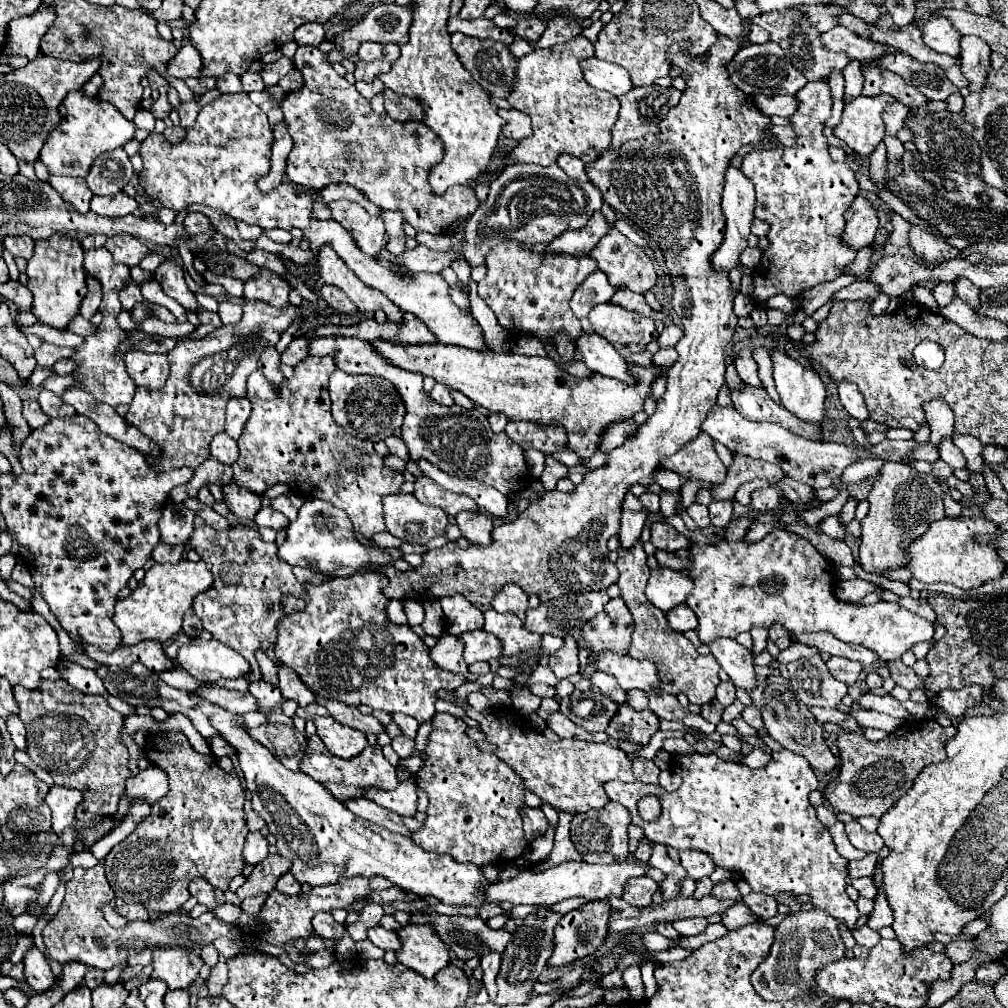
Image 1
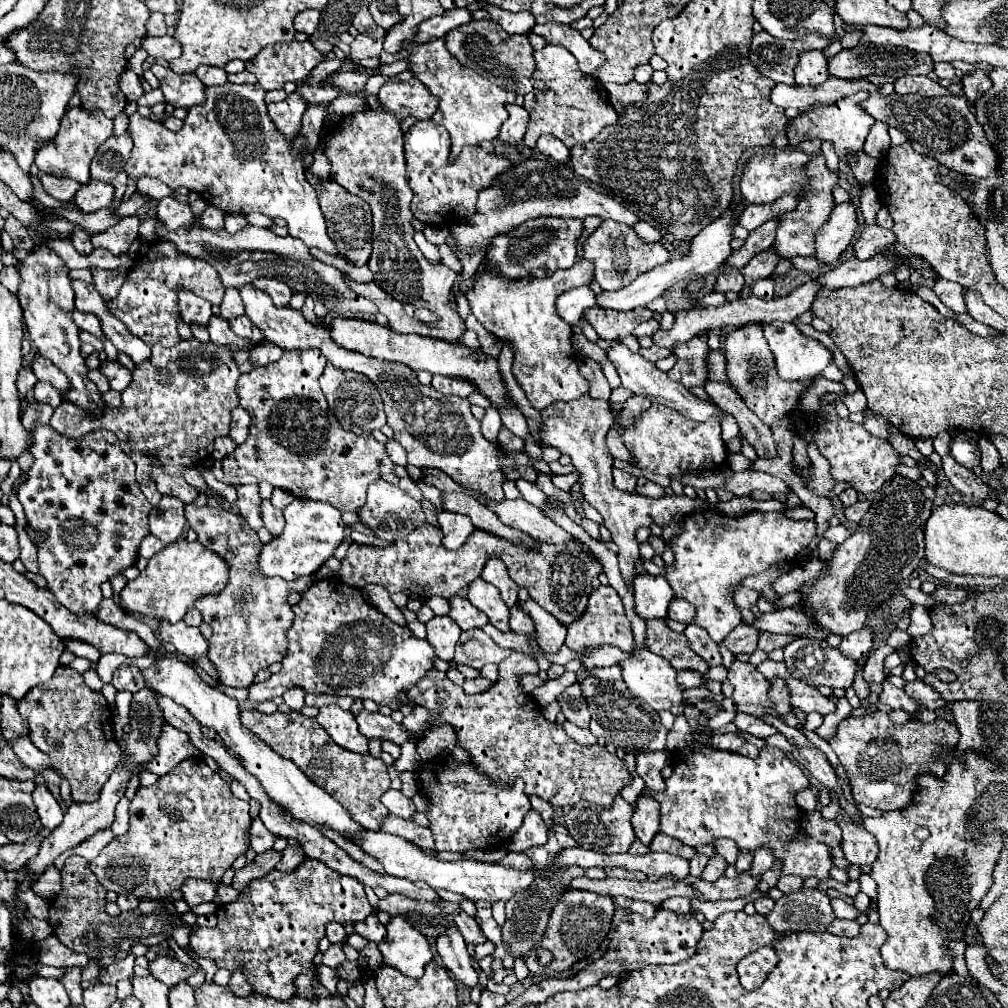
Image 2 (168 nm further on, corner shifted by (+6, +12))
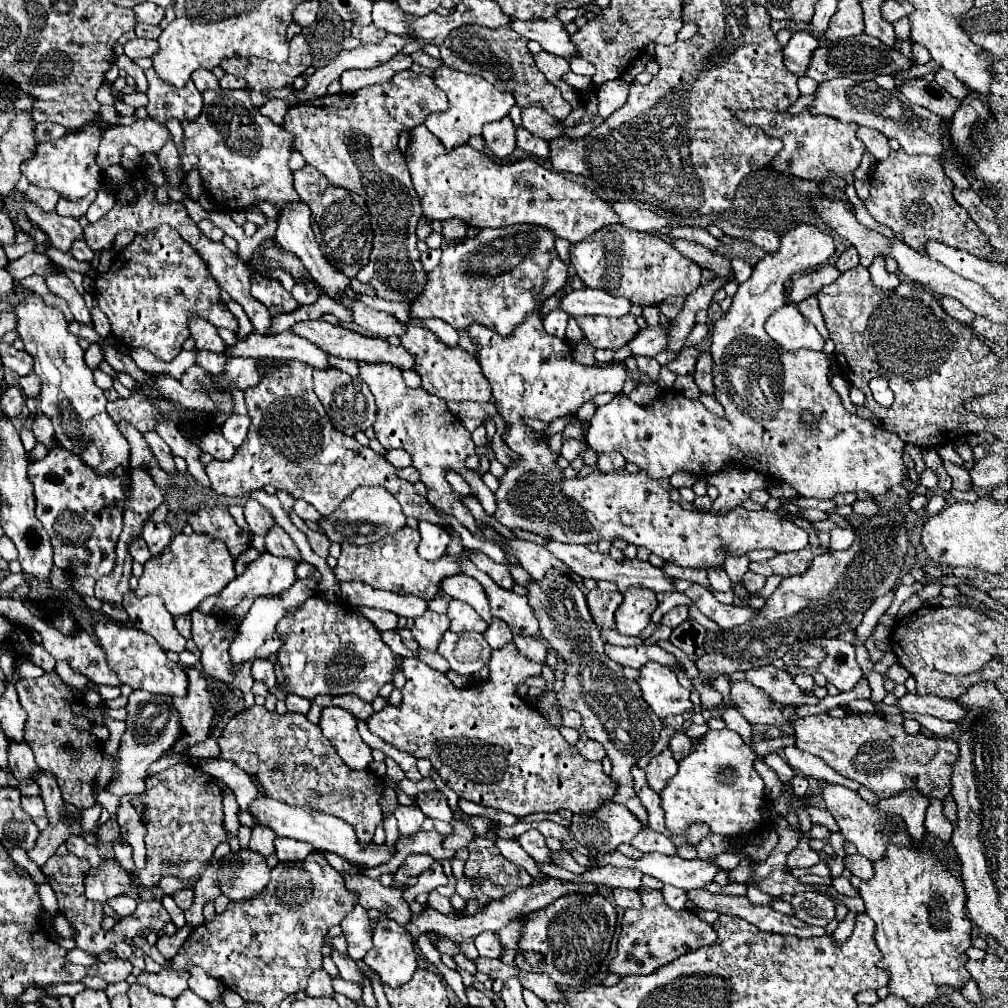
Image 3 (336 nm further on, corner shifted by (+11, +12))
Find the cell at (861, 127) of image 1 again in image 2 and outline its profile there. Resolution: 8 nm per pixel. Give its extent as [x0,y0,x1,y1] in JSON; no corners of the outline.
[788,90,874,160]

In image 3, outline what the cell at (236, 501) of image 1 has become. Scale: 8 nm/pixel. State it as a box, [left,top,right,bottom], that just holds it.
[245,498,277,536]

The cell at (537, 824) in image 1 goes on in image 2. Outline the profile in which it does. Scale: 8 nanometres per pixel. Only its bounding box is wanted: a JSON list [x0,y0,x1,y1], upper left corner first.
[508,810,548,852]

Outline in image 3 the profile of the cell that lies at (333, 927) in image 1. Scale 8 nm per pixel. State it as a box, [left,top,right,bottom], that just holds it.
[331,950,363,986]

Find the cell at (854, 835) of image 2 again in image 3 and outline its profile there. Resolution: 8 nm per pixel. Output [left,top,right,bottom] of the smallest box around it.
[844,854,874,880]

